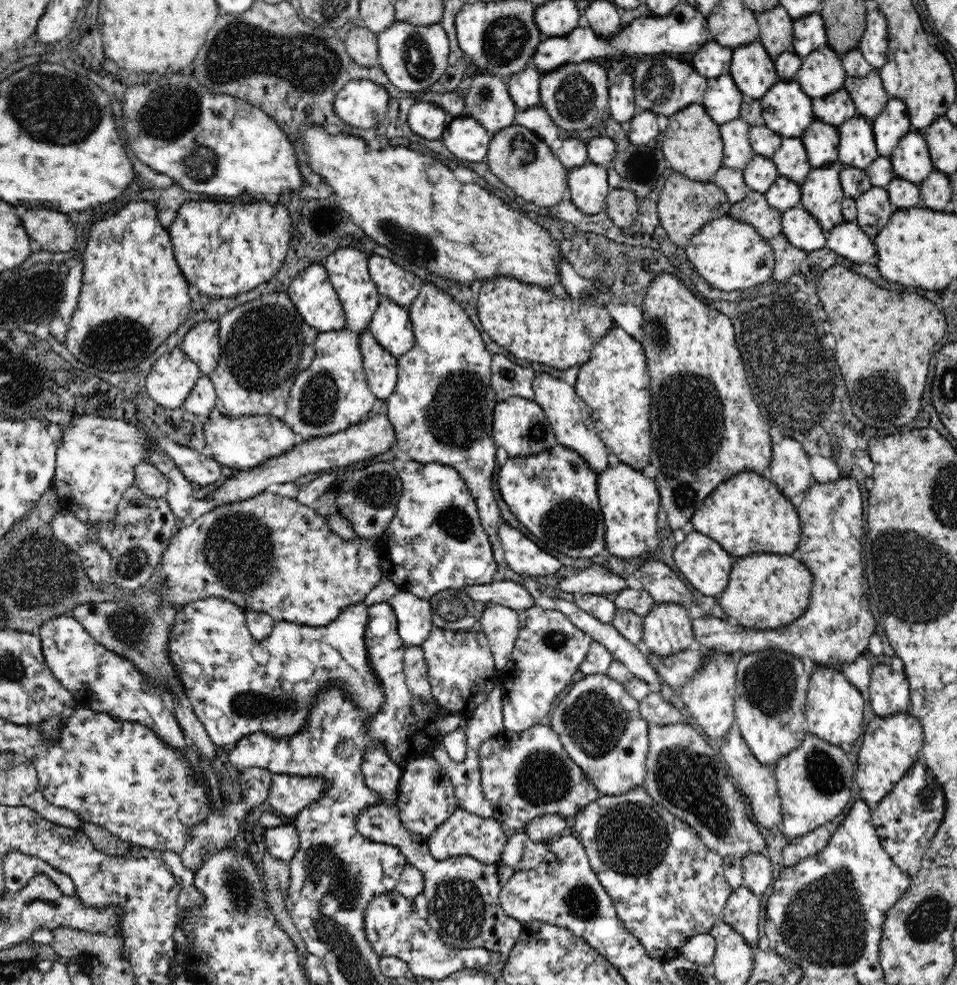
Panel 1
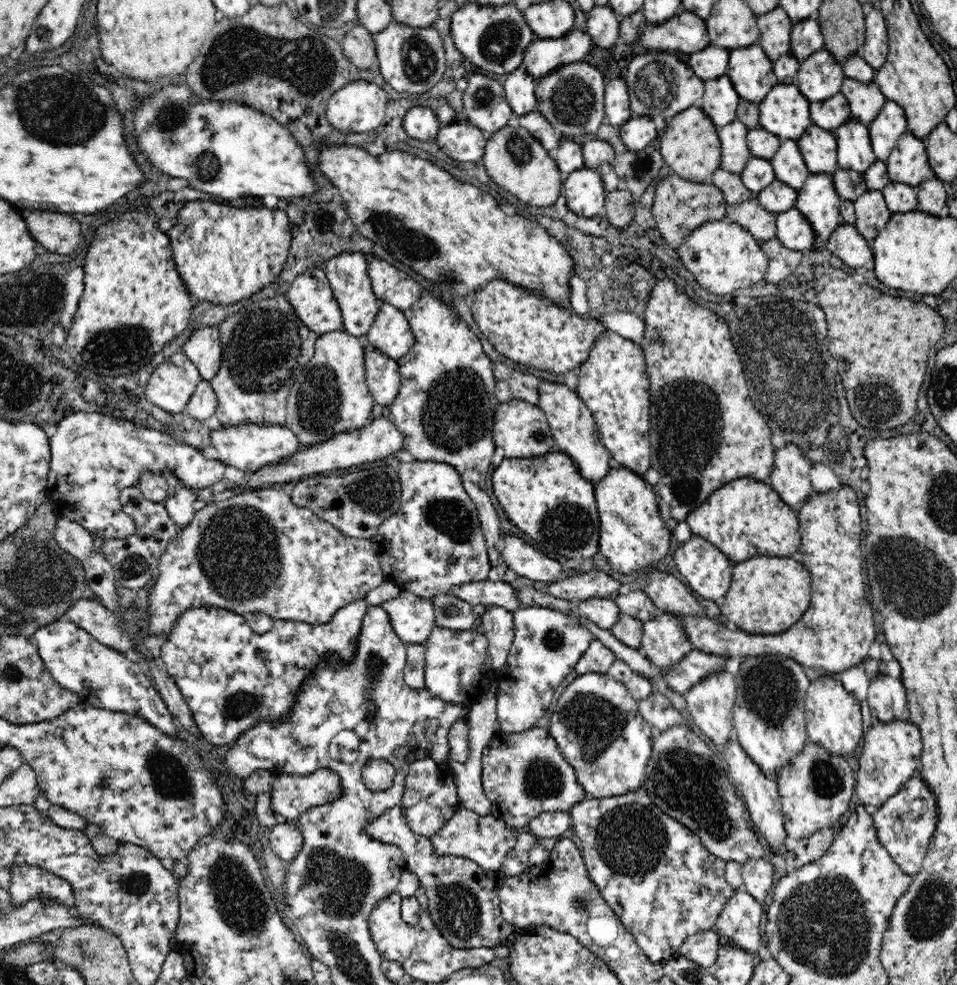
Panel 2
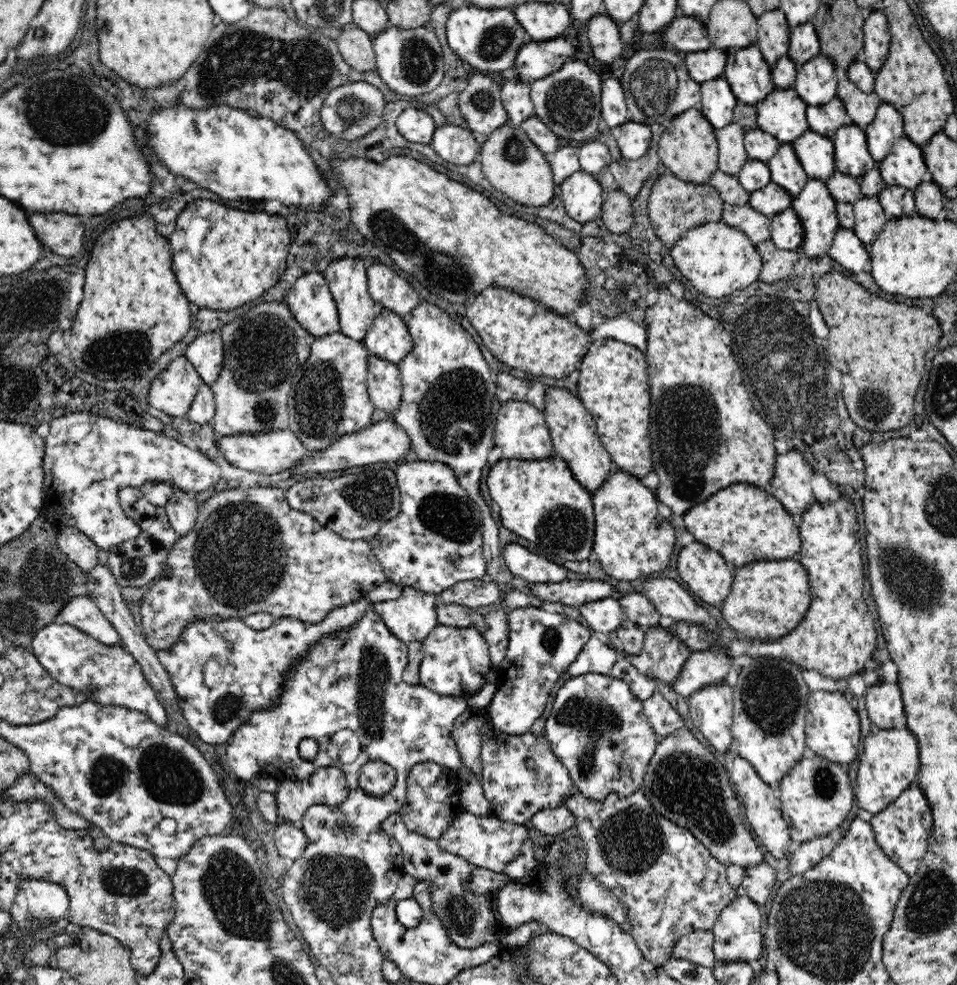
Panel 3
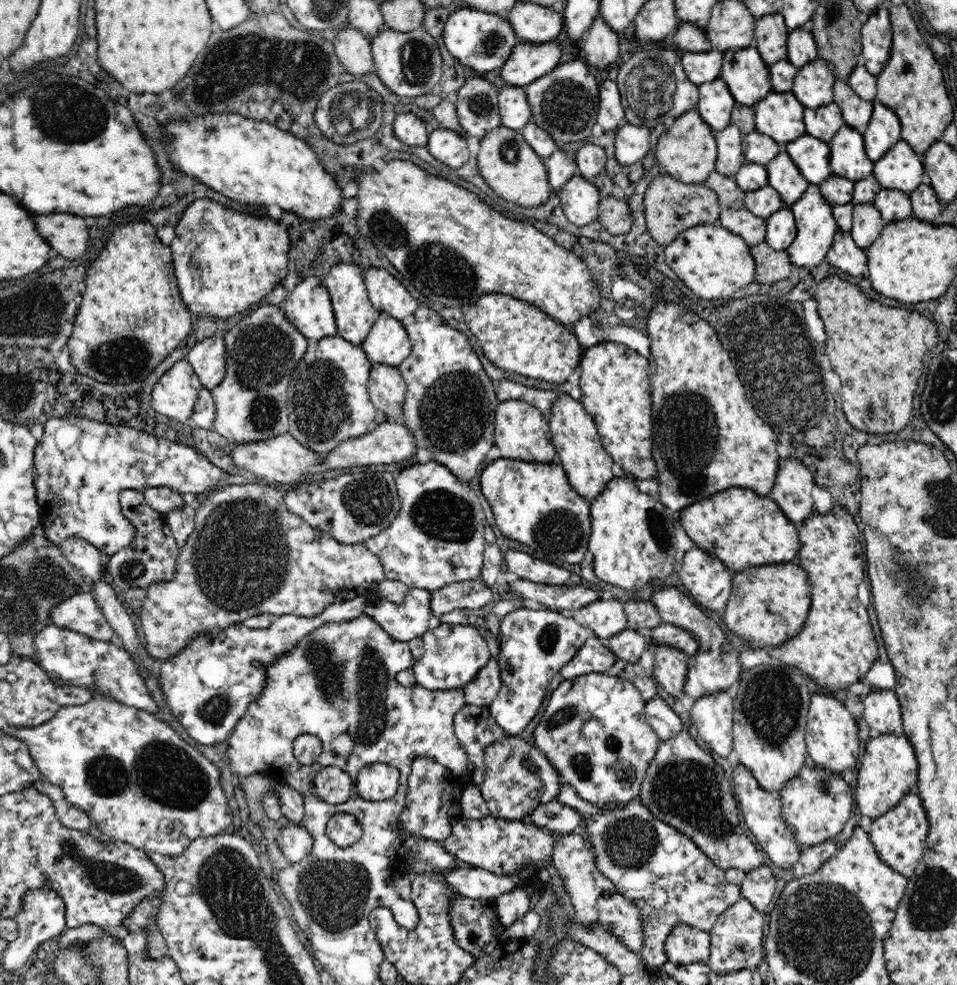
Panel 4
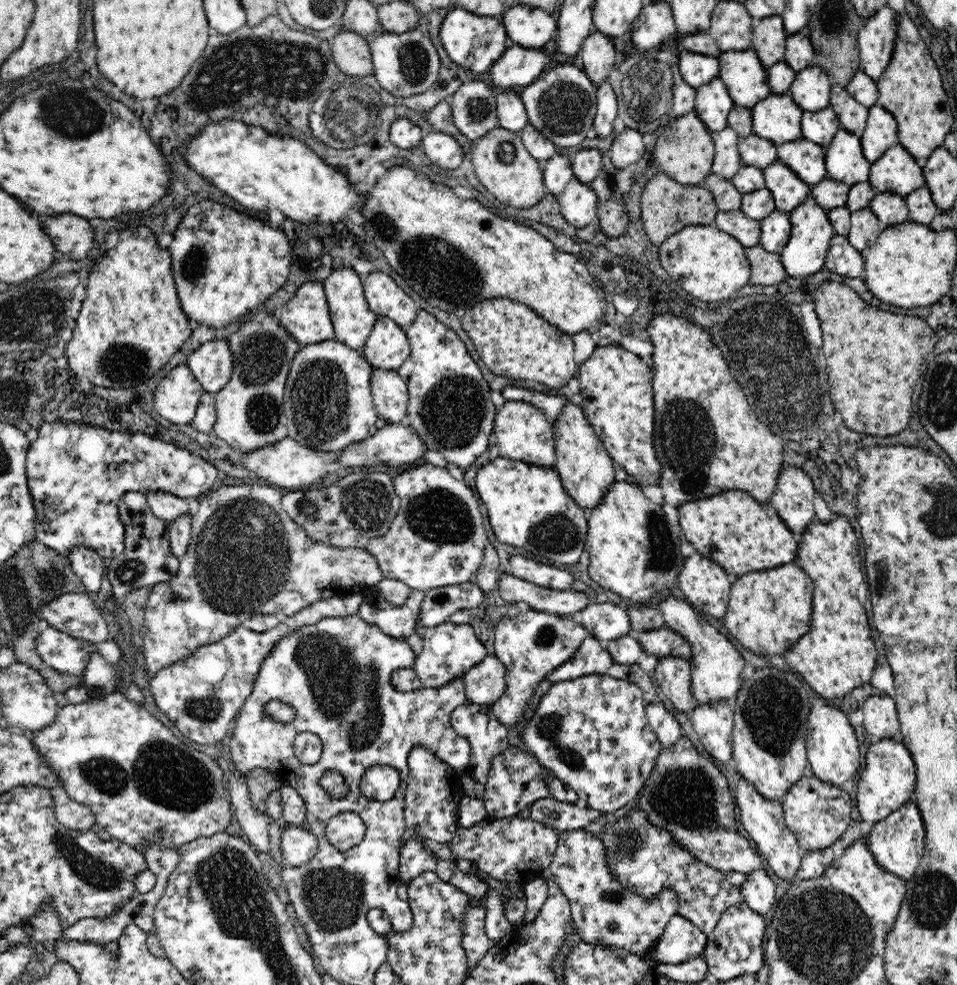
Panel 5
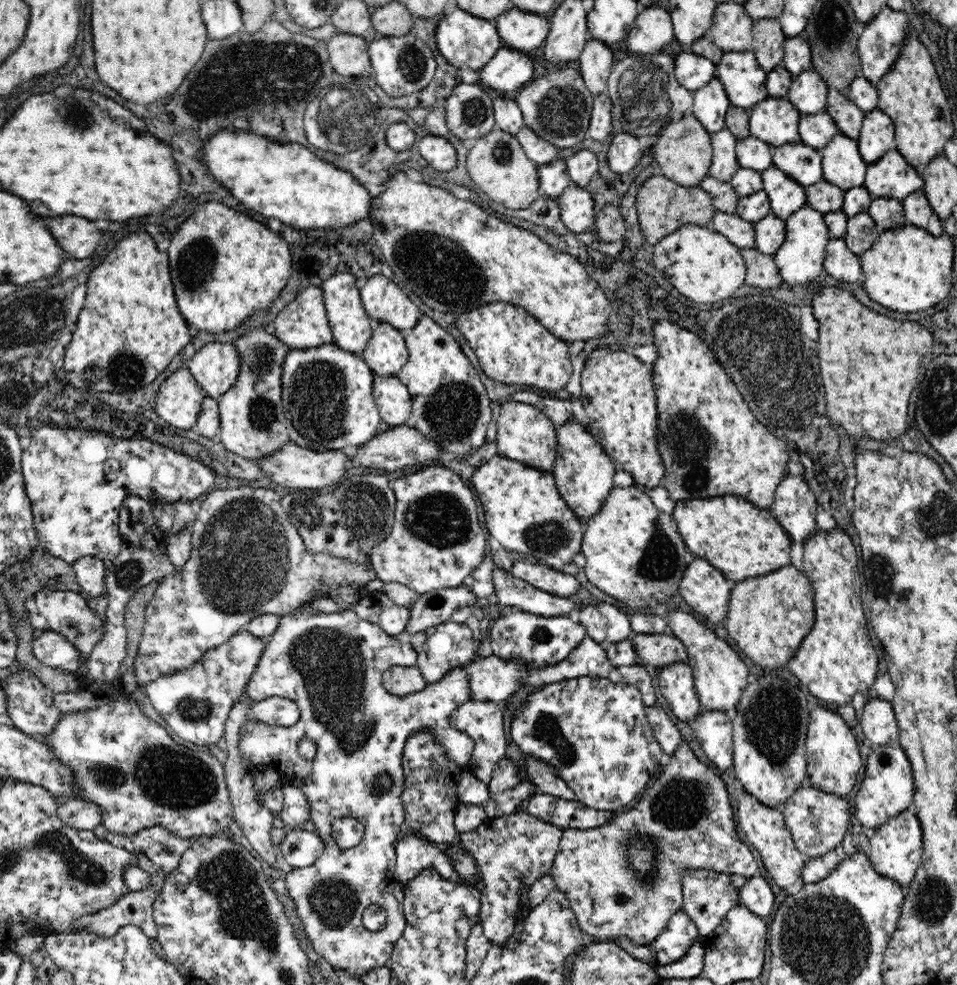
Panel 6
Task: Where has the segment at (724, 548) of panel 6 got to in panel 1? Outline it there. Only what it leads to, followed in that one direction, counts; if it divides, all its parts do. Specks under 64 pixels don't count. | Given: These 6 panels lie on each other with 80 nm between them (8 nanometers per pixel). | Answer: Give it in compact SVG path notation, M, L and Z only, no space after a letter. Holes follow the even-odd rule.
M741 472L721 482L690 518L693 530L712 540L739 559L756 553L795 555L801 539L797 508L780 489L762 475Z

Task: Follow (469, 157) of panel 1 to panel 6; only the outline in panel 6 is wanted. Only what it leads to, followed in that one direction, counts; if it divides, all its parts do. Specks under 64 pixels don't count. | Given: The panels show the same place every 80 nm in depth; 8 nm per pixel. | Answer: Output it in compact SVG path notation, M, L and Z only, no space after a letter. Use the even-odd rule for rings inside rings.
M426 135L420 140L418 156L440 172L456 168L456 152L446 138Z

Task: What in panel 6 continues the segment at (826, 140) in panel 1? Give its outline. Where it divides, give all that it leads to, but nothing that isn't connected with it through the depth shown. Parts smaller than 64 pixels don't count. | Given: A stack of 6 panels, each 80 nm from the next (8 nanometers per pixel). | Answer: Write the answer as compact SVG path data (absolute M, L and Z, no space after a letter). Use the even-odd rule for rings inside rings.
M804 143L773 147L772 167L776 167L803 187L822 180L822 155Z

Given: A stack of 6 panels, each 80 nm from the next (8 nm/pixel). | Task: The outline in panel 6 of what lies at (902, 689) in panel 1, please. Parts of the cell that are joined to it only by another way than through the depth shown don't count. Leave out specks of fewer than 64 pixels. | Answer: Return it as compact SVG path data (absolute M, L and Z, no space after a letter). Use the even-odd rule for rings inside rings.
M870 699L859 723L872 744L898 746L898 723L890 701Z

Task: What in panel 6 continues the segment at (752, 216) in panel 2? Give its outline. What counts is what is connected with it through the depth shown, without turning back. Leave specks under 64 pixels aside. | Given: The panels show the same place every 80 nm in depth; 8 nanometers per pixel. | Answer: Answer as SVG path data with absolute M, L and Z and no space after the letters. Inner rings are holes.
M715 211L709 227L724 235L739 249L754 249L754 240L756 240L754 225L742 219L736 212Z

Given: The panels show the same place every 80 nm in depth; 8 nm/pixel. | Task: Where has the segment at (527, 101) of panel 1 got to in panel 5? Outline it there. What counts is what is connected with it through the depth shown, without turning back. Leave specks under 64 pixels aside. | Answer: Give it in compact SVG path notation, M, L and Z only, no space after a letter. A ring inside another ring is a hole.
M508 90L496 97L498 126L518 133L529 124L526 107L518 91Z

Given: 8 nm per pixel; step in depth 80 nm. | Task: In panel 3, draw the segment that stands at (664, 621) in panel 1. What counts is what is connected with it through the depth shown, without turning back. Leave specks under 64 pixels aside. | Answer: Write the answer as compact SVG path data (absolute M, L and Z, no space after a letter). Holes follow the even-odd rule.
M654 627L646 631L643 650L652 658L649 675L659 678L671 688L692 653L668 629L662 627Z

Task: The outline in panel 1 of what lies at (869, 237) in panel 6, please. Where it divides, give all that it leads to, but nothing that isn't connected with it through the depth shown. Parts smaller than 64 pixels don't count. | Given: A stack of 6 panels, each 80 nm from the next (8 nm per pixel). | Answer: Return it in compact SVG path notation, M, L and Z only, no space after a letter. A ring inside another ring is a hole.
M873 186L862 193L856 201L857 223L862 232L873 241L876 235L886 226L896 207L890 203L888 191L879 186Z

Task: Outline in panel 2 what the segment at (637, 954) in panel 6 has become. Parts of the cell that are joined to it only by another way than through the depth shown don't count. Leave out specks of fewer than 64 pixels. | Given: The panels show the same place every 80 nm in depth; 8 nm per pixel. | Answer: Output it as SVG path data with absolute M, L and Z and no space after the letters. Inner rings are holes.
M698 931L686 940L678 950L679 954L705 969L712 969L719 951L719 938L716 931Z

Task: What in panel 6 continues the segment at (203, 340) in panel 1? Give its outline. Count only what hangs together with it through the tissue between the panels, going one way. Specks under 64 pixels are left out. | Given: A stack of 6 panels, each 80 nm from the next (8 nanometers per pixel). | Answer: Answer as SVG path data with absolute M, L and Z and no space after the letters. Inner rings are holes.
M206 343L193 357L188 370L208 397L218 400L240 376L242 359L232 343Z

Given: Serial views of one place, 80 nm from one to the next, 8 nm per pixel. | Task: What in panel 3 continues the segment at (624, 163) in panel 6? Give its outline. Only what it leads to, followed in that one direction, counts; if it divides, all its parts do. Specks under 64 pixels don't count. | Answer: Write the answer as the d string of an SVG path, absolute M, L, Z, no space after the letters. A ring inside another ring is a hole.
M629 121L622 124L616 130L616 144L618 151L626 160L636 160L643 157L652 140L650 125Z

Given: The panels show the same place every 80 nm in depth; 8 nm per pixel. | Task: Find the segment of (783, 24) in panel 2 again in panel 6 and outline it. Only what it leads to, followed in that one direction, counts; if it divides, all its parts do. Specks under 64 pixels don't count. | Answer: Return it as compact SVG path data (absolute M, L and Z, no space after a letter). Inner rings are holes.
M778 19L755 21L752 52L762 70L770 72L783 62L783 44L788 36L784 34Z

